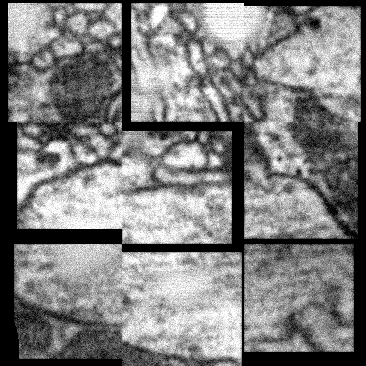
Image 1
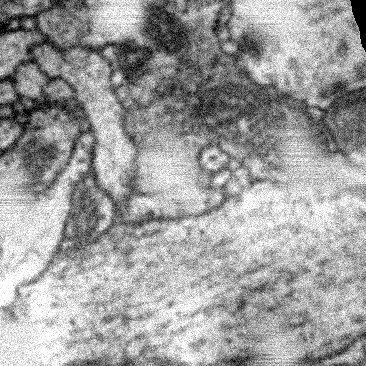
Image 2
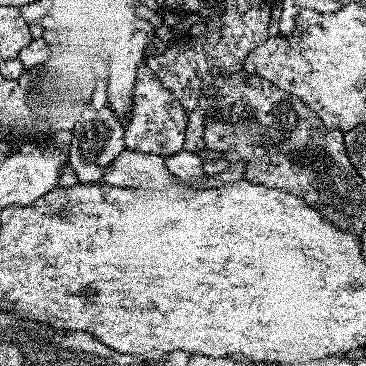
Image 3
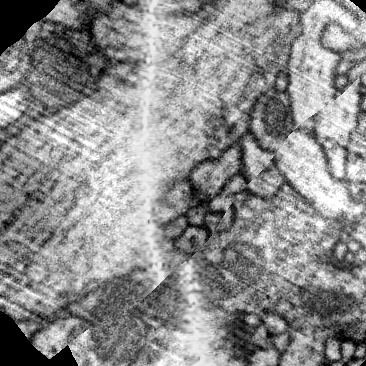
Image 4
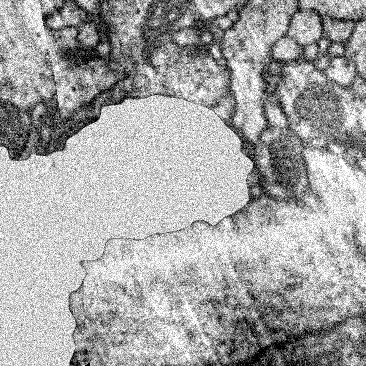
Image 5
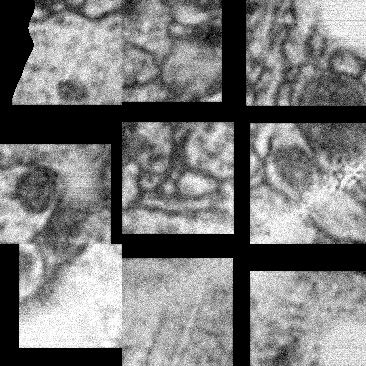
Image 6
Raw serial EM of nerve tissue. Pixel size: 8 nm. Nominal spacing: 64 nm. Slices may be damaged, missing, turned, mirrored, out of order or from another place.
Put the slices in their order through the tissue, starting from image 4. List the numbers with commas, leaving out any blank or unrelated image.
4, 2, 5, 3, 6, 1

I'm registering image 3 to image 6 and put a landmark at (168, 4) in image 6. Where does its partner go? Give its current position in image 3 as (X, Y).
(224, 6)

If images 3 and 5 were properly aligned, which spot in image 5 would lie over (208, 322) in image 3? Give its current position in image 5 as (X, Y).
(148, 340)

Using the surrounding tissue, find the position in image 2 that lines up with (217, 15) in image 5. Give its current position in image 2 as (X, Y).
(107, 41)

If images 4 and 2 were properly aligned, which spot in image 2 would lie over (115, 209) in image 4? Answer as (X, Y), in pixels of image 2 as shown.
(261, 239)

